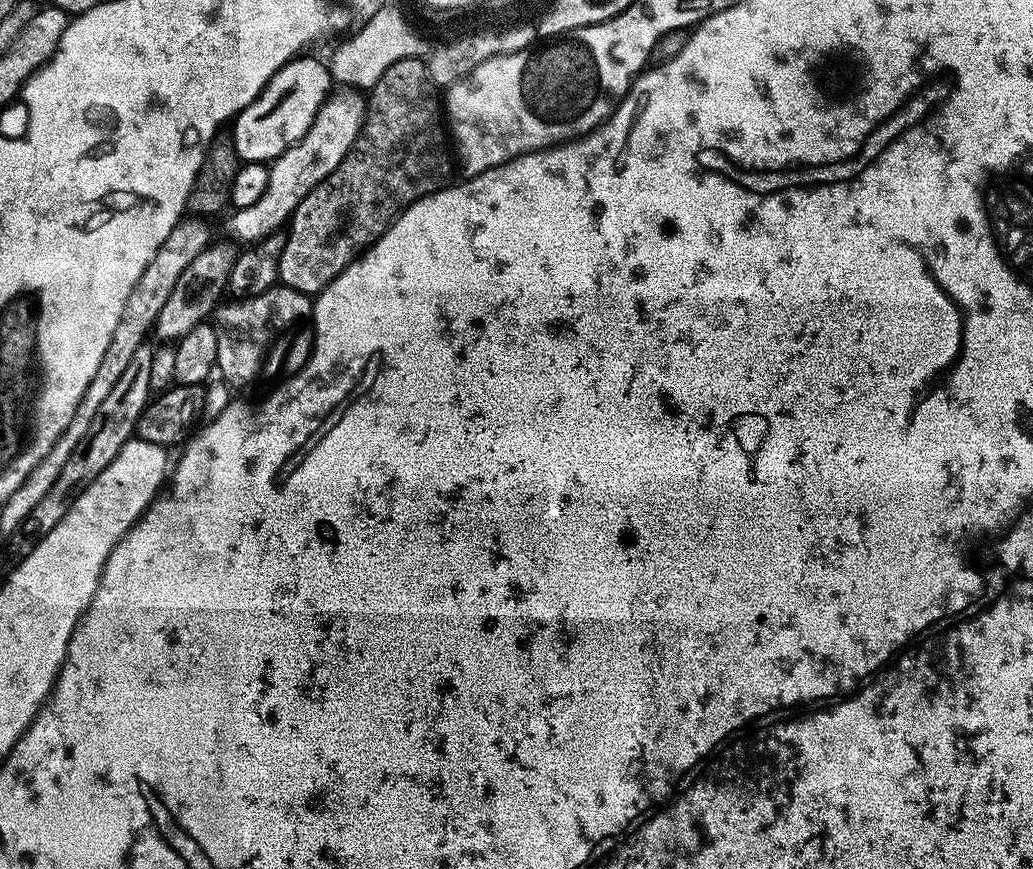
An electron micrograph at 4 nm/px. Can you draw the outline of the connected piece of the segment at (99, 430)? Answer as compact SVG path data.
M147 347L139 348L130 366L122 370L122 378L118 378L110 394L106 394L102 406L98 406L98 414L94 414L86 434L82 434L78 446L74 446L70 458L66 458L66 466L62 466L62 474L58 474L58 482L54 482L54 486L50 486L48 493L38 501L38 506L34 506L34 510L30 510L30 514L26 514L26 518L11 529L8 552L13 556L13 561L26 558L26 554L30 554L30 550L34 550L34 546L38 546L38 542L42 542L42 538L46 538L46 534L50 534L50 530L62 522L74 498L78 498L78 494L82 494L82 490L86 490L86 486L90 486L90 482L94 482L94 478L98 478L98 474L102 474L102 470L106 470L114 458L118 458L118 450L122 450L122 446L136 436L136 423L153 391L150 386L151 361L152 352Z

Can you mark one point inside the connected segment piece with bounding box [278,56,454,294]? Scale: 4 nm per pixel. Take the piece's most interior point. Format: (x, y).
(400, 154)

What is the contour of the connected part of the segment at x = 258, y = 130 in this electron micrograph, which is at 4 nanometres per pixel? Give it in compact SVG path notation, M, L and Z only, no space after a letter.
M301 55L299 58L293 58L268 79L268 85L265 86L234 118L236 129L230 133L230 139L236 146L236 155L244 162L271 162L277 156L281 156L292 144L297 144L302 137L310 130L318 110L324 104L326 97L333 91L334 81L329 72L329 65L323 60L315 60L312 56Z

